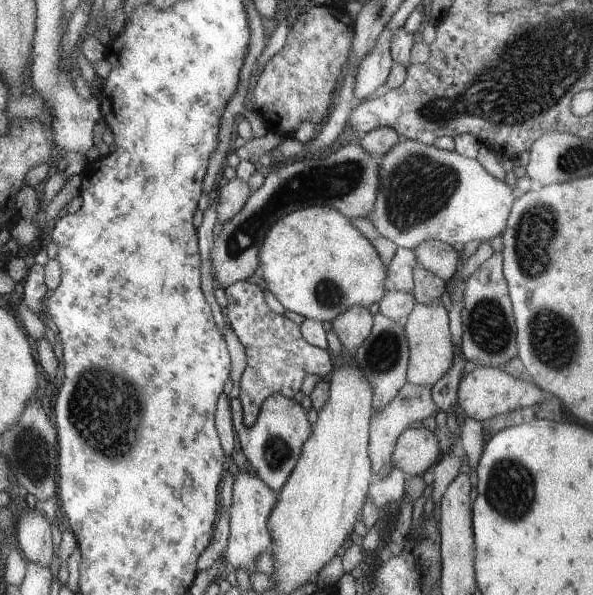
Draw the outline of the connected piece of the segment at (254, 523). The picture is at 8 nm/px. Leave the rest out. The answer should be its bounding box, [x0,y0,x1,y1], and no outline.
[224,472,278,573]

